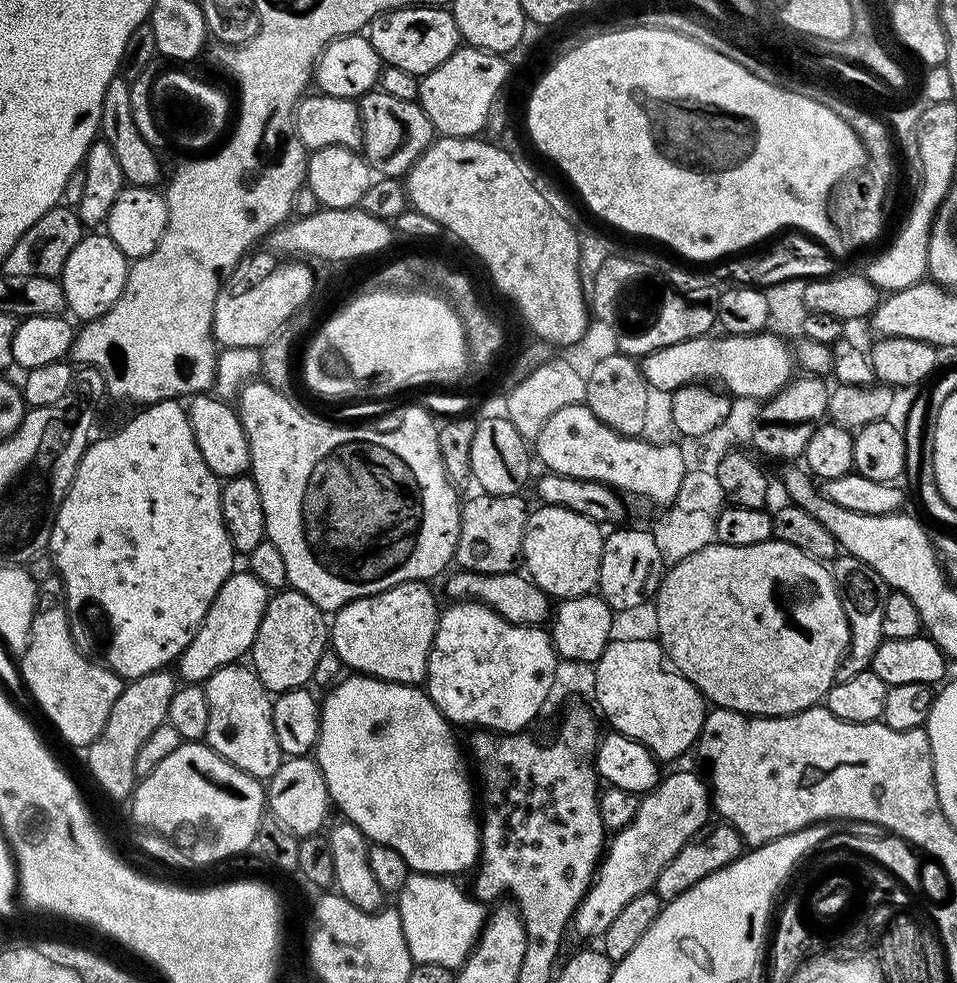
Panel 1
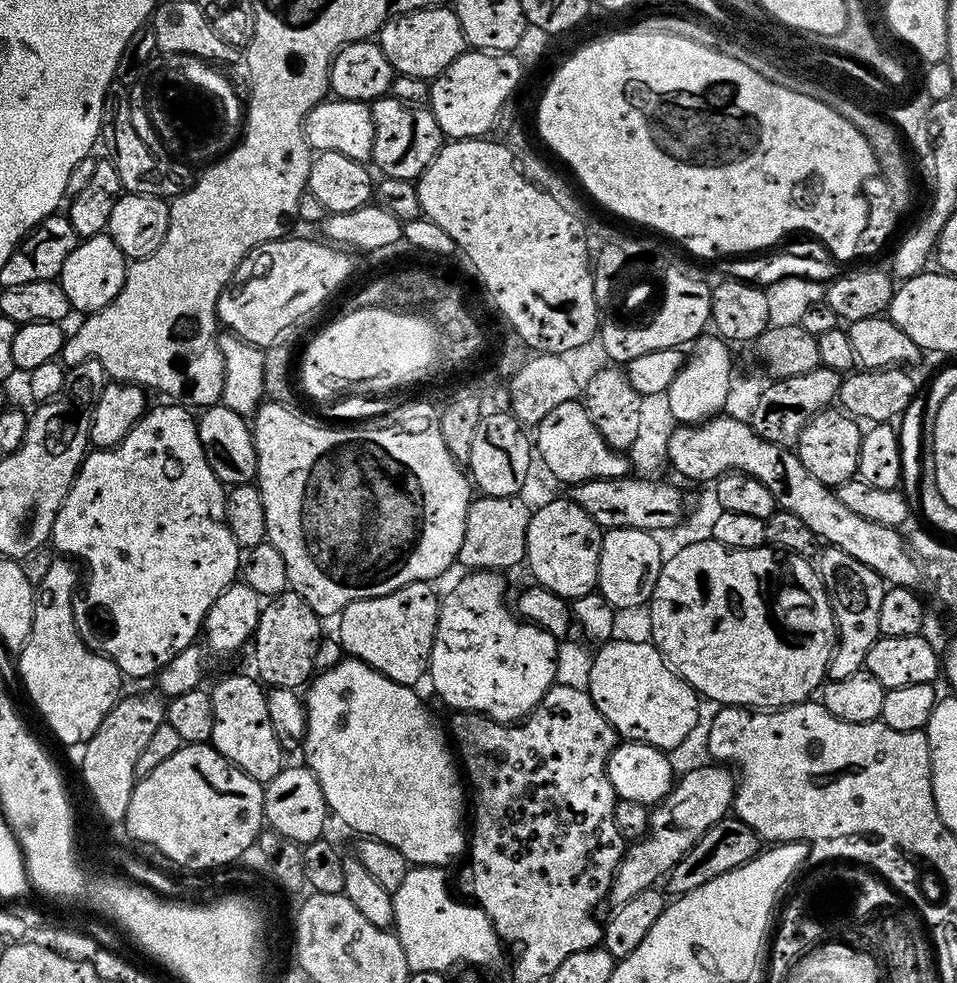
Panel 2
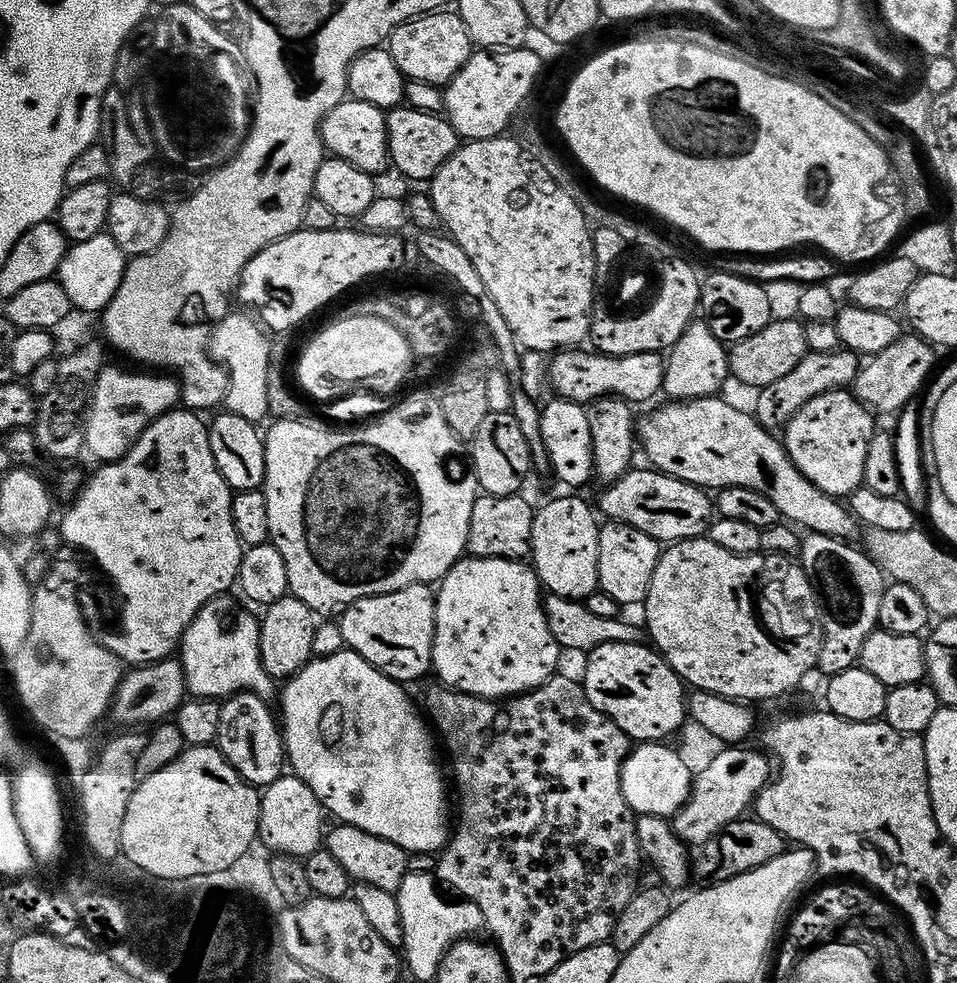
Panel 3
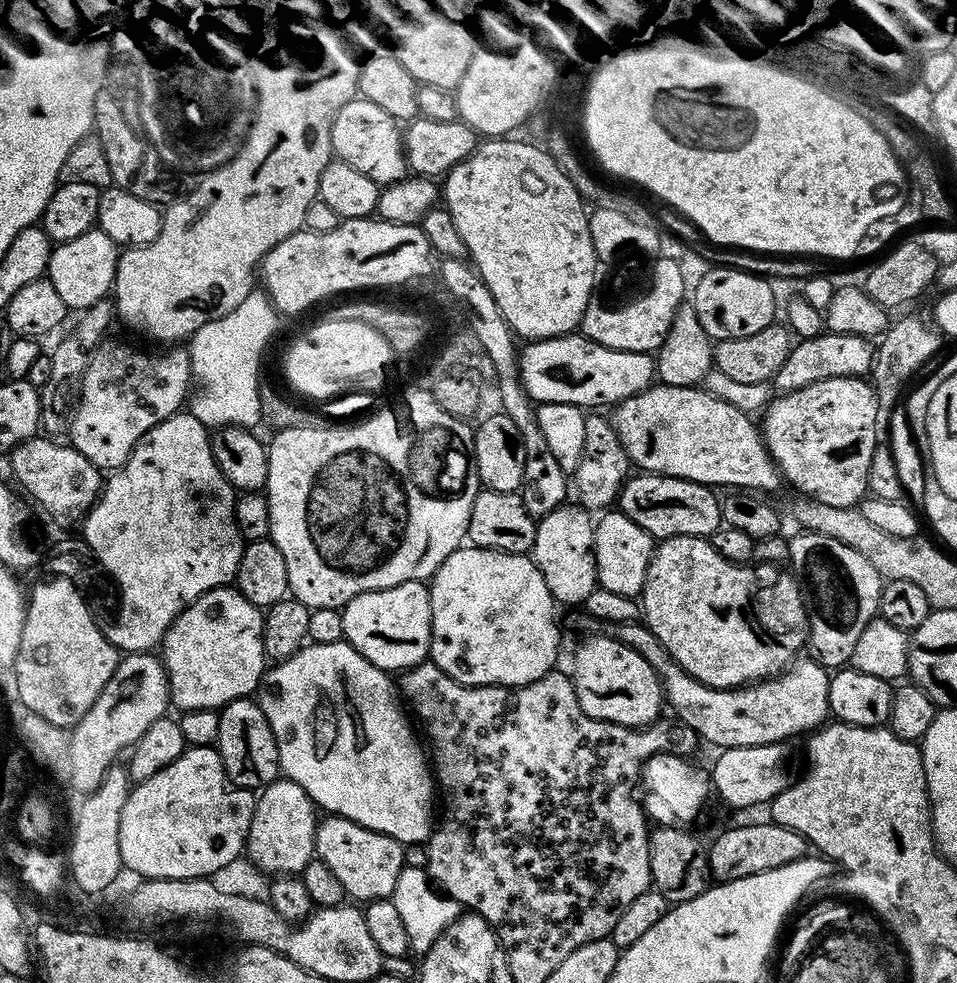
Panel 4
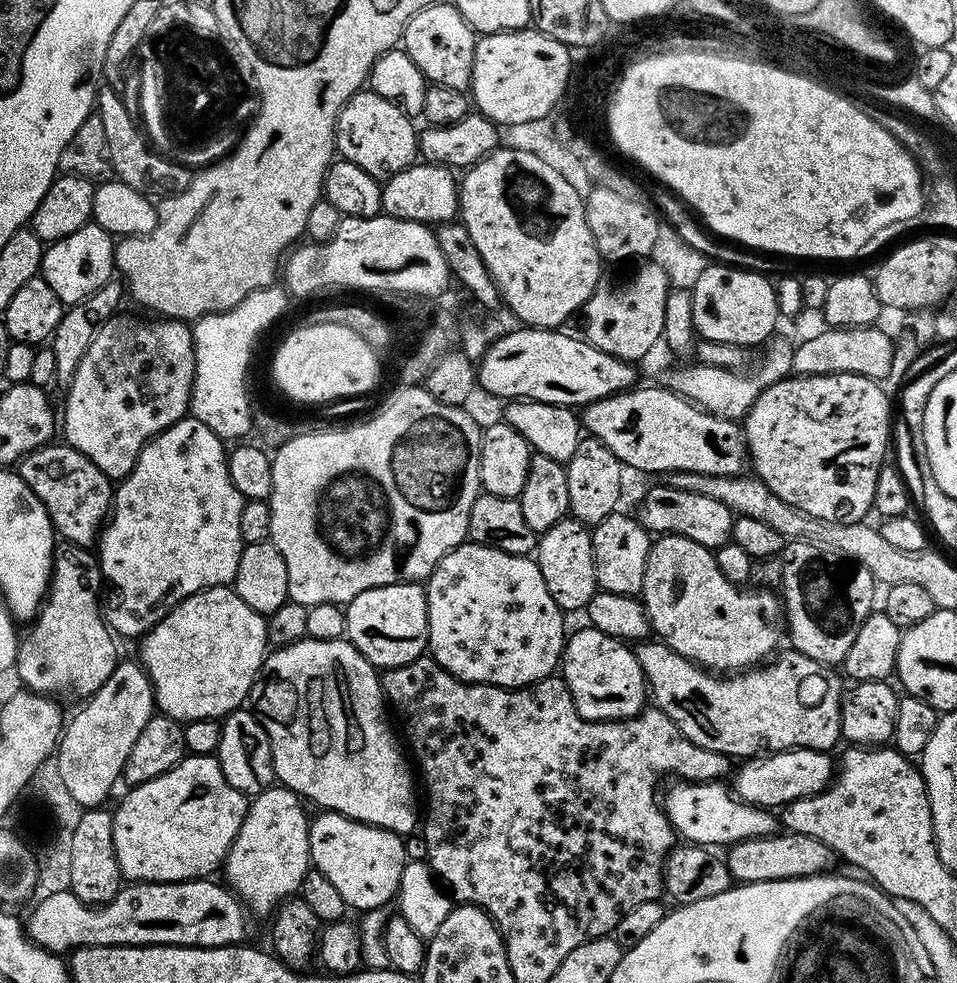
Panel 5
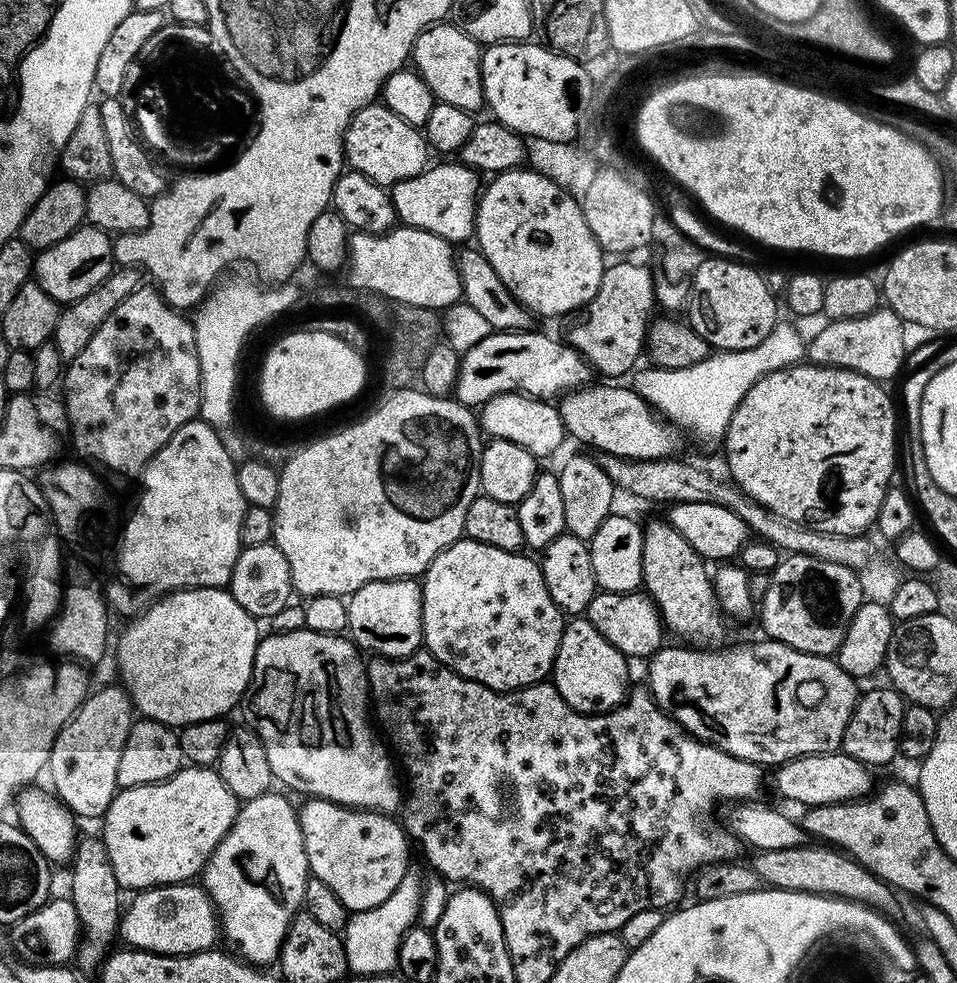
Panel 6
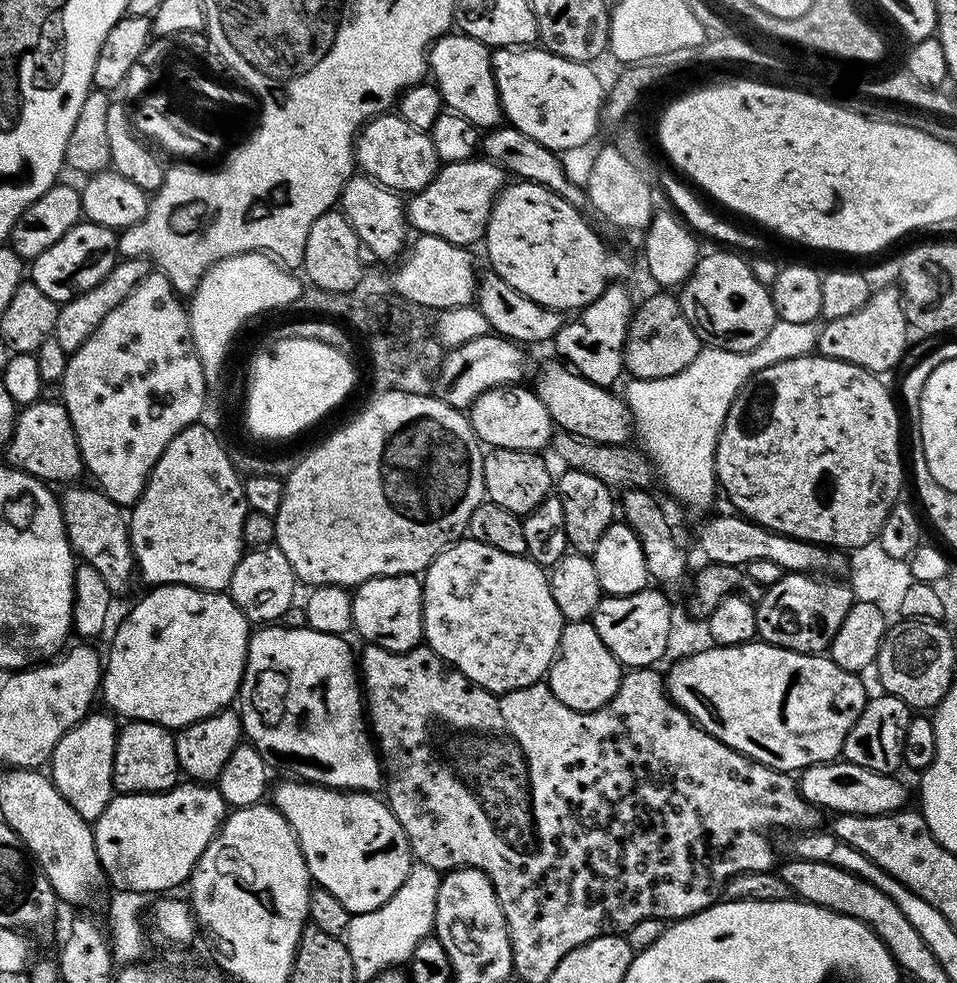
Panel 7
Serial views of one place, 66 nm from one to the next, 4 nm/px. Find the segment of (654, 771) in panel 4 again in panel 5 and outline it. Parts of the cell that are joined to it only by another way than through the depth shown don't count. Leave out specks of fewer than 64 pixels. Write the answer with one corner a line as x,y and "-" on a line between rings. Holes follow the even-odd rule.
720,780
673,784
676,785
668,793
663,793
662,807
673,829
685,841
694,844
731,846
739,840
771,836
777,831
777,817
775,820
772,817
775,815
769,809
758,808
754,804
745,804
743,800
733,795
729,785
727,788

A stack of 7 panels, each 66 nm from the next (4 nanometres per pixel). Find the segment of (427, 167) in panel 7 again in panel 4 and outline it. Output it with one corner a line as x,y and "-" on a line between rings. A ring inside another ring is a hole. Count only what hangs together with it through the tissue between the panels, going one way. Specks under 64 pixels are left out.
353,98
338,110
330,130
332,155
366,174
376,184
397,184
409,175
408,159
404,153
404,133
401,121
395,120
382,106
363,98

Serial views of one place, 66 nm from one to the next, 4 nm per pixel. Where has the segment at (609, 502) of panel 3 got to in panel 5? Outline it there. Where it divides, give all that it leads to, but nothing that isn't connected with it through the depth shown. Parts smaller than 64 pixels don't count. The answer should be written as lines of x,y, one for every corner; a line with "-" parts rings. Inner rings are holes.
670,484
654,486
644,496
636,517
645,529
654,534
682,535
710,549
731,541
734,514
722,502
694,491
673,488

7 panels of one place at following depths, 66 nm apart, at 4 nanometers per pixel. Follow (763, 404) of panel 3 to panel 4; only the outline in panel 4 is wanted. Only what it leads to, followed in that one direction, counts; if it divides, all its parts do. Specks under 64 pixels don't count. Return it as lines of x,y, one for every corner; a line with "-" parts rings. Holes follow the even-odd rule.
825,331
814,338
800,338
792,345
792,350
782,370
774,377
777,393
793,392
799,388
810,386
814,382
822,382
826,378
839,376
867,377
872,371
874,344
871,339
862,336
847,336

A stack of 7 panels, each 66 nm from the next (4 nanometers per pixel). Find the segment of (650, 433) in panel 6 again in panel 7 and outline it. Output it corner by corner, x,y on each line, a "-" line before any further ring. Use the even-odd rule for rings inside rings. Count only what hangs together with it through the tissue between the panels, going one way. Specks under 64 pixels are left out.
551,359
541,366
540,373
536,376
536,384
534,383
534,391
552,416
553,425
561,432
578,434
599,444
627,445
634,429
632,415
628,412
623,395
616,393
615,396
615,391
579,376
559,359

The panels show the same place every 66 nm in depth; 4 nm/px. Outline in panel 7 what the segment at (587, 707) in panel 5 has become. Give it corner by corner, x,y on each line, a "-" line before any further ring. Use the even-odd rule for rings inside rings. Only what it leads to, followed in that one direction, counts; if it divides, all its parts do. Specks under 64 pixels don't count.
569,620
562,630
556,656
548,668
546,683
548,689
570,710
593,712
605,708
618,694
622,665
610,654
606,642
598,638
598,630
588,620

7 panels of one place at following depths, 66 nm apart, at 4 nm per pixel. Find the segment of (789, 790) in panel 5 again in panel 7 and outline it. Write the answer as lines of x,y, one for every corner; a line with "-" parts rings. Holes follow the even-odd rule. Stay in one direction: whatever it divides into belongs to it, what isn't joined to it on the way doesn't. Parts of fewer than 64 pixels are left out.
847,758
839,762
811,764
799,773
800,792
813,805
821,809
829,808
832,814
883,816
885,812
901,811
905,807
903,782
892,776
883,776
872,768
875,767
865,766

